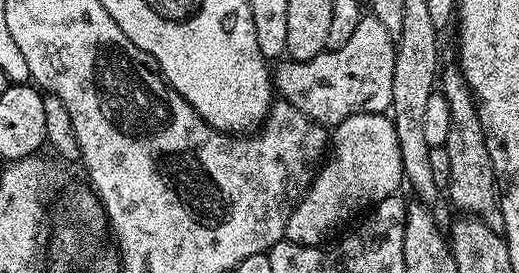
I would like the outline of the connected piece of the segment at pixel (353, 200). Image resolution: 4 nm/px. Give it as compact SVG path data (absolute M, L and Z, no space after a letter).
M354 114L338 123L332 131L331 149L327 159L321 164L321 168L317 171L312 185L308 187L299 205L291 213L290 221L287 222L287 229L285 231L285 238L294 244L302 245L303 247L320 247L328 240L346 221L356 216L360 211L365 212L368 208L375 206L386 197L395 194L400 188L399 185L403 184L404 171L401 159L400 147L398 145L398 137L394 122L387 114Z

